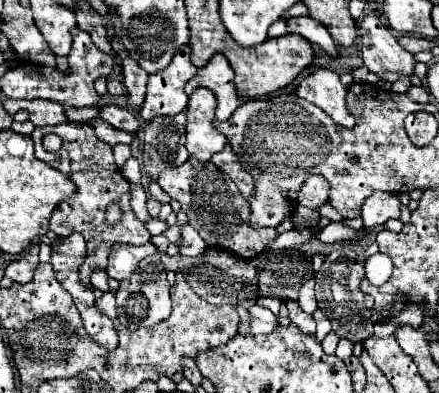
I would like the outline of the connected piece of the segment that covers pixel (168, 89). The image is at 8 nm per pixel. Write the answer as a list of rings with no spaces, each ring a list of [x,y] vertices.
[[[185,45],[183,53],[177,51],[173,61],[161,69],[161,73],[149,75],[141,117],[149,121],[157,115],[173,115],[183,111],[189,101],[183,87],[195,75],[195,71],[195,65],[189,61],[189,45]]]

